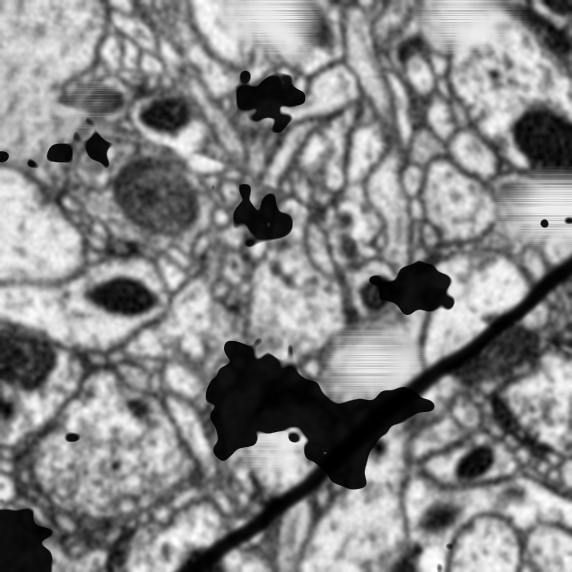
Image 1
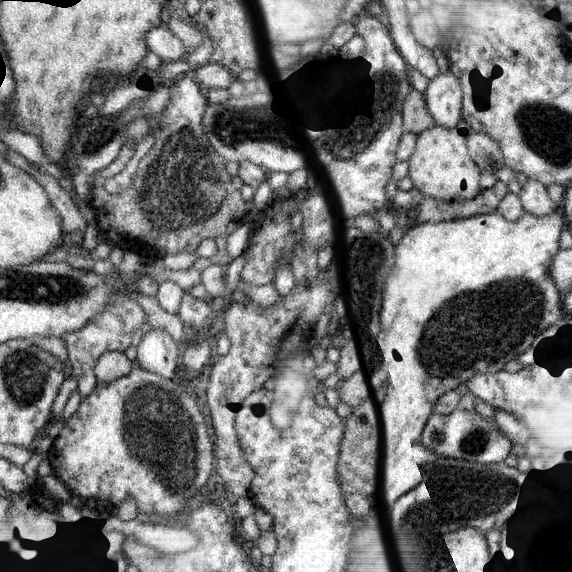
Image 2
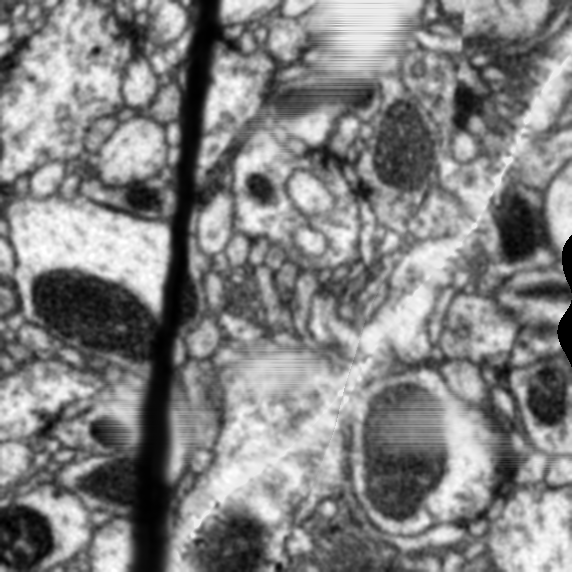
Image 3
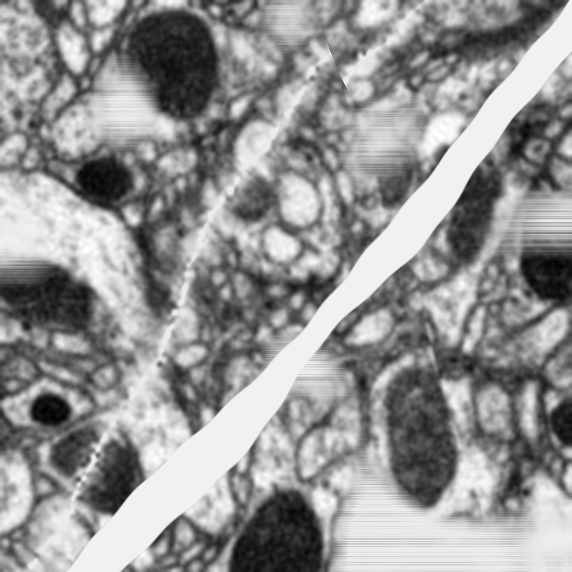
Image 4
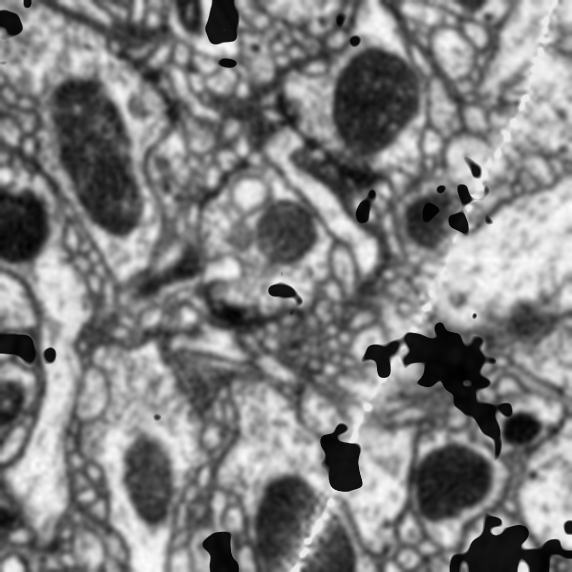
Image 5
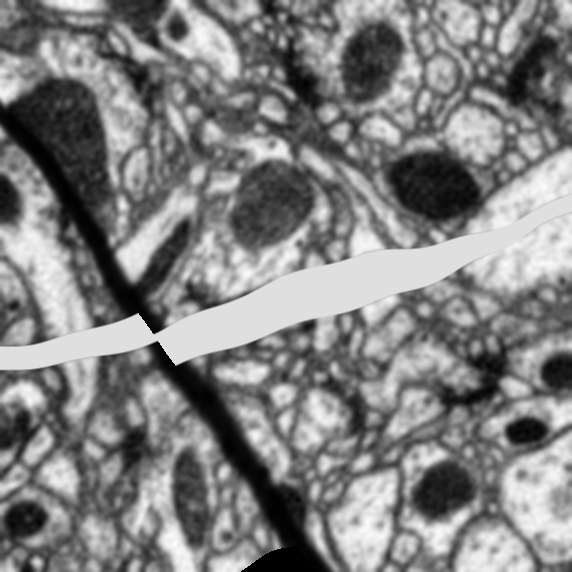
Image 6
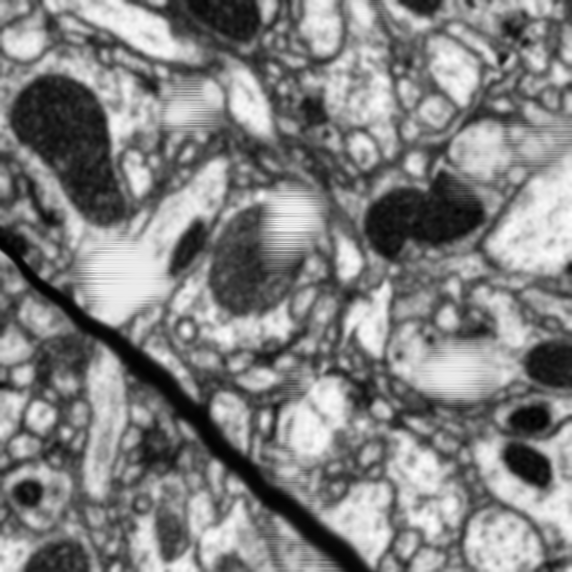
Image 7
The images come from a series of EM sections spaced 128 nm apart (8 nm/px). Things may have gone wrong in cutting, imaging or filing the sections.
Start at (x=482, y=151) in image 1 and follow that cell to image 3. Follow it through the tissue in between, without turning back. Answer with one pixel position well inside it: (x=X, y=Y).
(x=137, y=85)

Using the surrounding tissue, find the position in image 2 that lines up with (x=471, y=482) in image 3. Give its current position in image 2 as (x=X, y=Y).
(x=103, y=476)

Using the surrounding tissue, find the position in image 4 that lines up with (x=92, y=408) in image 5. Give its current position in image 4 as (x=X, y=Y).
(x=488, y=437)

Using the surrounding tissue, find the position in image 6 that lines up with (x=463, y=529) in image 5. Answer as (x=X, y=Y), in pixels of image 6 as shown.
(x=454, y=543)

